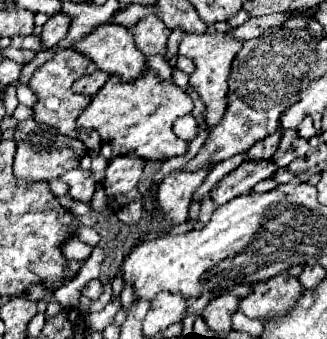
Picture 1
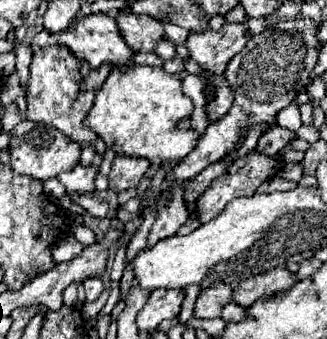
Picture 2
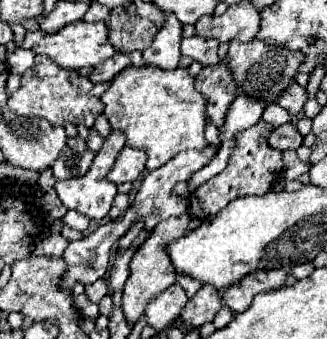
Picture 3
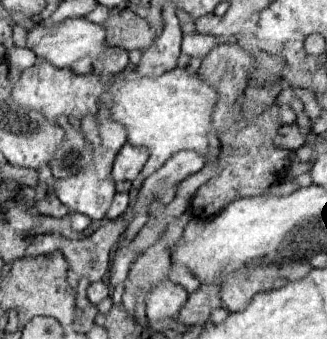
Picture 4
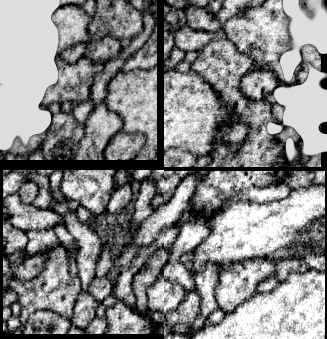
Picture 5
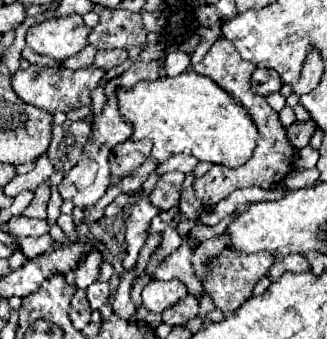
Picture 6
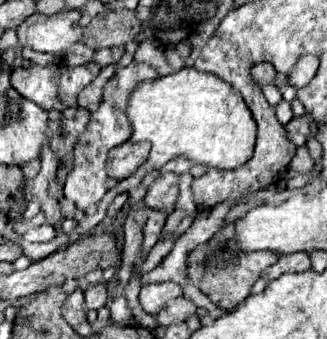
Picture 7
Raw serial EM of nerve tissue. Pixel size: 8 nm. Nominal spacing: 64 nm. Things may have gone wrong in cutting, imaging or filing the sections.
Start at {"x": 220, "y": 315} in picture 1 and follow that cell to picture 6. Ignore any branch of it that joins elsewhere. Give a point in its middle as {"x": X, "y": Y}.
{"x": 187, "y": 308}

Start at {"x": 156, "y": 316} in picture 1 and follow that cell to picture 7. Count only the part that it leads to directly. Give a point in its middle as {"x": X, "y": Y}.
{"x": 153, "y": 298}

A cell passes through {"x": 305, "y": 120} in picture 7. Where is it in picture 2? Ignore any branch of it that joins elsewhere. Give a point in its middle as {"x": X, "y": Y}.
{"x": 274, "y": 141}

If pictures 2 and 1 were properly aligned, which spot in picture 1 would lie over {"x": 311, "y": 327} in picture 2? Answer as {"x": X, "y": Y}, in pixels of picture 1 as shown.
{"x": 313, "y": 335}

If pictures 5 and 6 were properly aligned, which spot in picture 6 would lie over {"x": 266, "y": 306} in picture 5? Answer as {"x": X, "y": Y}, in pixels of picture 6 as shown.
{"x": 268, "y": 305}

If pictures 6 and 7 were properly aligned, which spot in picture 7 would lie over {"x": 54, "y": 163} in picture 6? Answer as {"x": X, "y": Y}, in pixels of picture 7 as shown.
{"x": 57, "y": 165}

